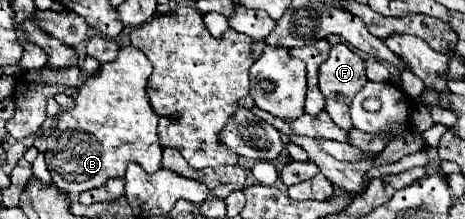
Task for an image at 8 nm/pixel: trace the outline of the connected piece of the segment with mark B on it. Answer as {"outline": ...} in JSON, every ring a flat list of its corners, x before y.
{"outline":[[123,46,115,58,115,62,109,62,107,66,101,66,101,70,91,76,83,86,79,86,75,94,75,108,61,112,57,120,57,128,51,130,47,136,47,168,53,176,53,184,67,192,67,194,81,194,85,190,95,190,105,186,111,178,123,178,127,164,133,160,147,172,161,170,161,144,157,138,157,114,149,104,145,84,151,76,151,62,147,56,135,48,135,46]]}

